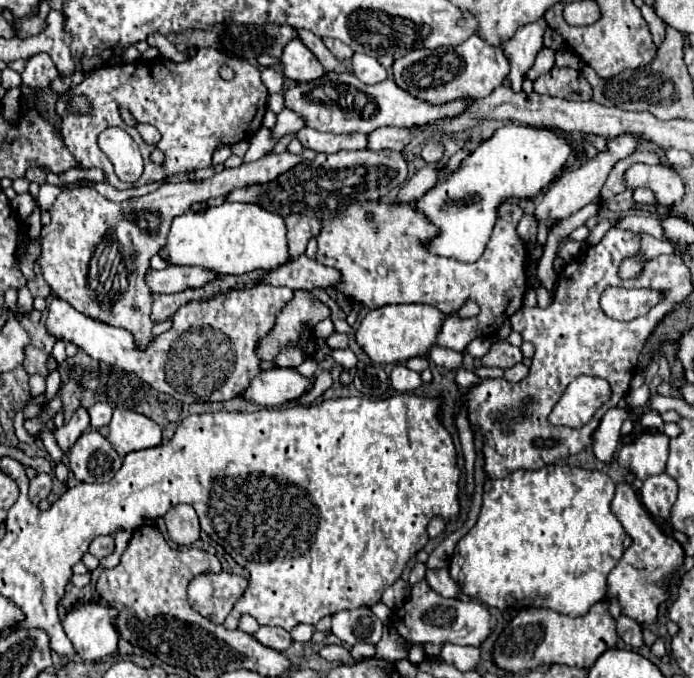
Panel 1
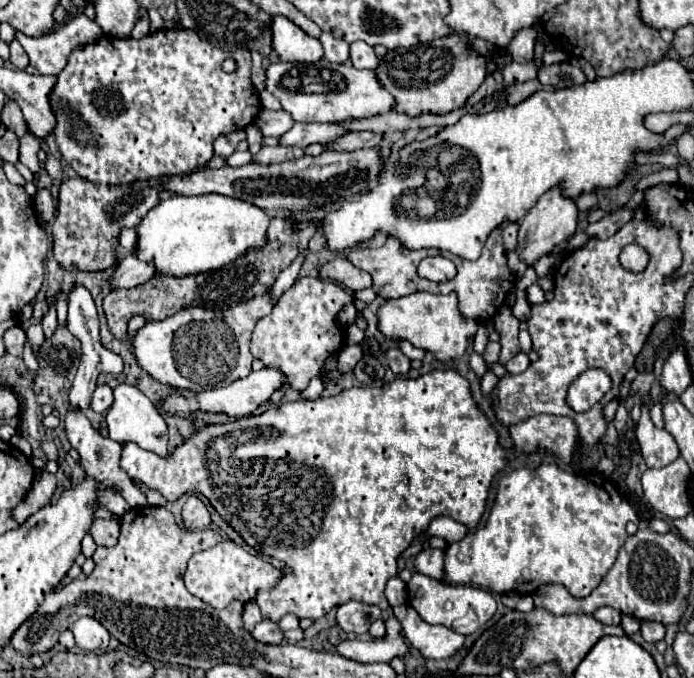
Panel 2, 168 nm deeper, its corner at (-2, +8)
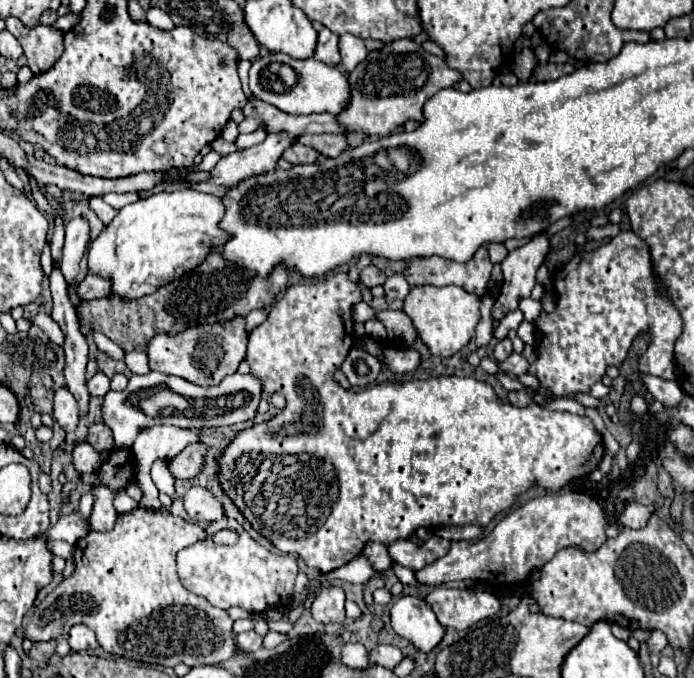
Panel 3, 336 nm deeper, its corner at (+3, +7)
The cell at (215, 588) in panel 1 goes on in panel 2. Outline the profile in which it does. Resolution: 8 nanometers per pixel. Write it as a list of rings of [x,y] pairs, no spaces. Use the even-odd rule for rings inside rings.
[[[223,541],[209,551],[201,551],[189,559],[185,571],[185,587],[191,595],[199,597],[207,605],[215,609],[225,609],[231,601],[251,601],[257,589],[275,587],[281,571],[275,569],[271,563],[263,561],[259,555],[245,551],[243,547],[235,545],[233,541]]]

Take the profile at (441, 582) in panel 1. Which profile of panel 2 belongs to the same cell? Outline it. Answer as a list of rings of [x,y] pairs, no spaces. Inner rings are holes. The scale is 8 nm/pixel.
[[[425,549],[415,557],[415,569],[431,579],[441,581],[445,577],[443,561],[445,561],[445,553],[441,549]]]

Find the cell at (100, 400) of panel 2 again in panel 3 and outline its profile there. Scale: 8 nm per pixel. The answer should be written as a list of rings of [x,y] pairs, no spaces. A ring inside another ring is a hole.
[[[96,372],[90,380],[88,380],[88,392],[92,394],[92,396],[104,396],[104,392],[108,392],[110,390],[110,378],[106,376],[106,374],[102,374],[102,372]]]

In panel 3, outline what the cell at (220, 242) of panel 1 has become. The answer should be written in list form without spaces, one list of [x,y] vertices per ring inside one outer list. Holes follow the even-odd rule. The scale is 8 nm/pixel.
[[[160,192],[152,194],[150,198],[126,204],[124,208],[118,210],[116,218],[102,228],[98,238],[92,240],[88,248],[88,272],[110,280],[112,296],[118,296],[122,300],[136,300],[146,294],[152,294],[160,286],[196,268],[196,264],[200,264],[204,256],[214,252],[212,250],[214,246],[220,246],[224,244],[224,240],[228,240],[228,234],[222,228],[218,228],[222,216],[224,216],[222,200],[202,192]]]

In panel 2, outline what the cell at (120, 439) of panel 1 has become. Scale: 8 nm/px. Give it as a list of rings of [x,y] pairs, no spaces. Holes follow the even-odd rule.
[[[117,385],[113,389],[115,401],[107,411],[107,425],[109,425],[109,437],[121,445],[133,441],[143,449],[149,449],[157,455],[167,455],[167,425],[155,405],[137,389],[131,385]]]

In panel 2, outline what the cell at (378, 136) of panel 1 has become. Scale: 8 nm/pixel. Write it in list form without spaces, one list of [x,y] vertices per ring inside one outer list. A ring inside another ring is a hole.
[[[357,131],[357,133],[349,133],[345,135],[345,139],[341,139],[341,143],[333,143],[333,147],[337,147],[337,151],[355,151],[355,149],[363,149],[363,147],[377,147],[381,143],[383,135],[373,133],[373,131]]]

